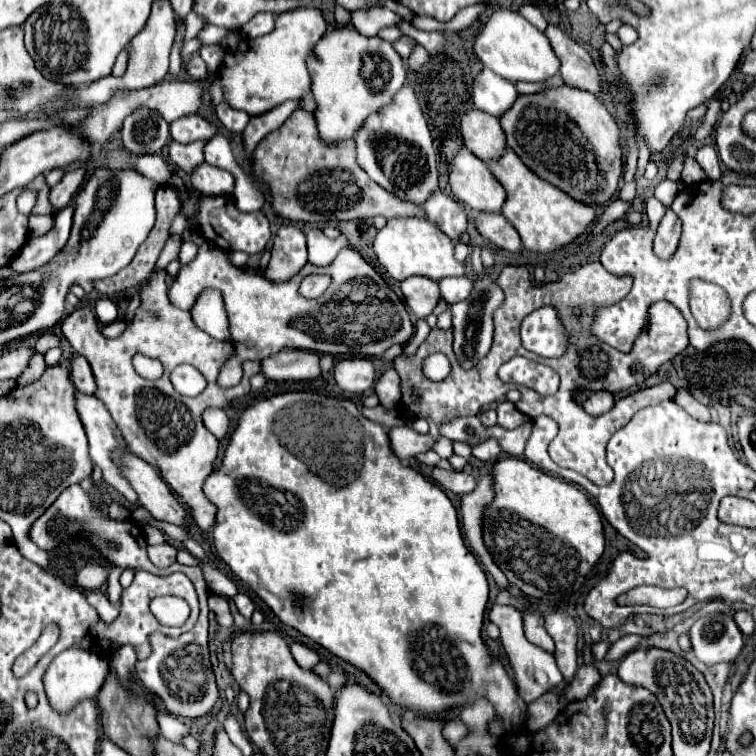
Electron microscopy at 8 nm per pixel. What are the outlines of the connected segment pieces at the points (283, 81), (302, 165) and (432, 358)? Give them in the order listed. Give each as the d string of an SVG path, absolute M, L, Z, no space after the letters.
M302 7L280 15L272 33L256 39L244 39L236 55L226 53L218 79L210 89L214 105L228 101L234 109L246 111L248 115L262 115L290 99L306 97L312 85L306 69L306 55L324 33L326 21L322 11L316 7Z
M296 109L280 129L268 133L250 157L252 175L266 183L272 193L274 213L288 221L300 223L324 223L324 221L350 221L370 219L382 215L390 217L414 217L424 211L408 201L398 199L380 185L376 185L364 169L356 163L356 147L352 141L344 141L336 147L326 147L316 131L312 113Z
M443 353L431 354L424 359L422 371L424 371L424 375L431 381L442 381L450 373L448 358Z

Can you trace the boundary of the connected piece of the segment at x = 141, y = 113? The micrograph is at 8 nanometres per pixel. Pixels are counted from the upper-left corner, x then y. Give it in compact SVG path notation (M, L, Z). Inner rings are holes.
M138 109L128 115L120 135L124 147L134 155L156 155L170 141L168 123L150 109Z

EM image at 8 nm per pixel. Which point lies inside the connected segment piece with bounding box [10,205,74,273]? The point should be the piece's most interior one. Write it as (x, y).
(38, 251)

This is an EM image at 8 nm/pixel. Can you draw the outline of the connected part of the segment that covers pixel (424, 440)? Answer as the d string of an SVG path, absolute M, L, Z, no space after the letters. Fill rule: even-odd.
M398 425L388 429L388 437L390 437L390 447L400 461L406 461L422 451L428 451L434 443L430 435L420 435L408 425Z

